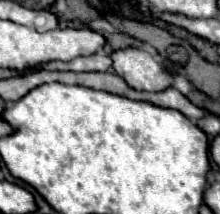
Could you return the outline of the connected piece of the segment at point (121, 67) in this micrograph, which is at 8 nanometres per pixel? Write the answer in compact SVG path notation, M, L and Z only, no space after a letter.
M124 48L112 52L112 66L118 76L126 80L128 86L134 90L150 90L150 92L162 92L172 86L174 74L168 72L154 56L150 56L146 50L138 48Z

